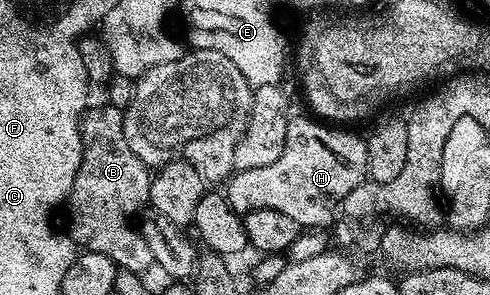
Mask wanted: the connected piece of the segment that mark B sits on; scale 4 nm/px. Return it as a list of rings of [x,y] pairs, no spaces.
[[[90,107],[81,117],[81,165],[77,171],[78,181],[68,198],[69,228],[74,245],[84,246],[88,251],[98,252],[113,260],[118,269],[126,268],[145,274],[154,267],[151,250],[136,227],[129,228],[129,207],[137,207],[149,199],[150,169],[127,146],[123,138],[122,109]]]

